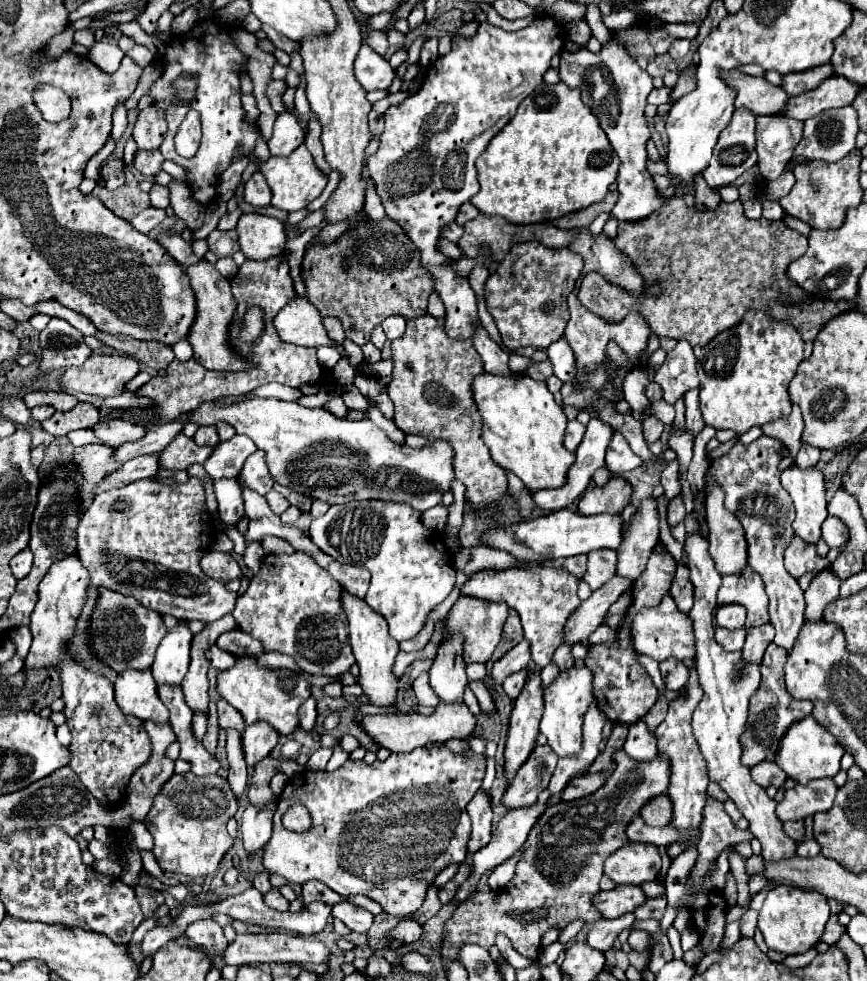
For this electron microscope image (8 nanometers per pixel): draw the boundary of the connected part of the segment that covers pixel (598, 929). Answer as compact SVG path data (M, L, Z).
M626 913L626 915L618 917L618 919L600 919L600 921L596 921L596 923L588 929L586 943L588 943L590 947L594 947L594 949L606 953L606 951L612 947L614 939L618 937L618 933L620 933L622 929L630 927L634 921L636 921L636 917L634 917L632 913Z

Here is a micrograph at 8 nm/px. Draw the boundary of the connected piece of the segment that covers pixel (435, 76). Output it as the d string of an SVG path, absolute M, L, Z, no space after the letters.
M538 17L532 25L514 33L502 31L484 21L478 25L476 35L472 35L470 39L454 35L452 51L448 55L438 57L436 63L428 67L424 87L420 87L420 91L408 97L402 105L390 107L384 115L386 129L380 139L380 147L368 159L370 177L376 183L386 215L392 217L396 223L400 223L406 235L422 249L422 267L434 275L436 293L446 305L444 331L452 339L464 339L464 341L472 339L474 325L480 323L480 317L476 309L476 295L468 279L456 277L450 259L436 249L436 243L440 239L442 229L454 223L460 205L464 201L470 201L478 191L474 161L484 153L490 139L498 131L502 131L502 127L512 119L520 101L528 97L542 83L542 75L550 67L550 59L562 49L562 43L564 43L564 29L558 27L558 23L552 17Z

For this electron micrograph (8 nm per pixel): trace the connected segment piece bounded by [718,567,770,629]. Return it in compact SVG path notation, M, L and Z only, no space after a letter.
M746 567L742 573L724 575L718 591L718 603L740 603L748 611L748 629L768 623L768 595L764 591L762 577Z

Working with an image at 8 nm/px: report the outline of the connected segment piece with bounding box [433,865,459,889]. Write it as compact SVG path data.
M450 865L446 867L446 869L442 870L438 876L436 877L433 885L437 889L441 889L454 875L456 874L456 871L458 870L459 865Z

